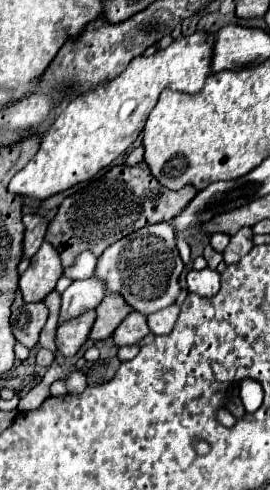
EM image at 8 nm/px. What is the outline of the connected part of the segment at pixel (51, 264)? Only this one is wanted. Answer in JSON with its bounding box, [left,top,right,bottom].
[19,243,63,303]

